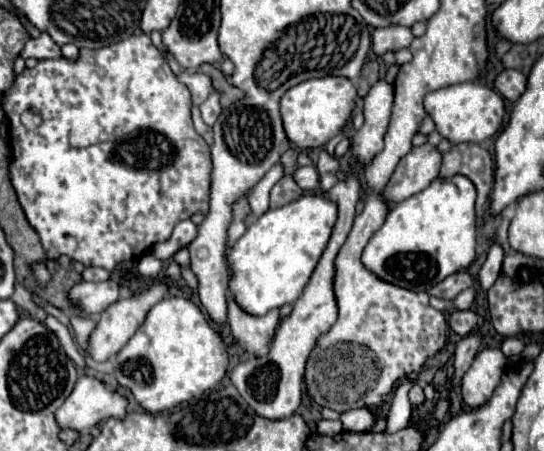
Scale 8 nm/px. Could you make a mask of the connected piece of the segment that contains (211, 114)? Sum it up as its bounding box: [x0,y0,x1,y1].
[200,92,222,126]

